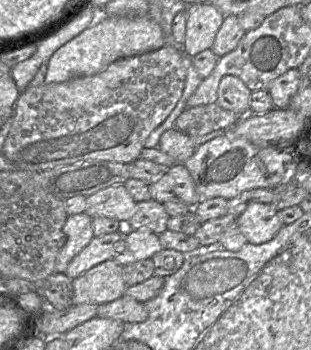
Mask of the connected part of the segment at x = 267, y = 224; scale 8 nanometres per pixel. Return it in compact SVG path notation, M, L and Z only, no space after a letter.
M251 203L237 218L237 226L247 242L262 244L273 239L283 223L272 204Z

